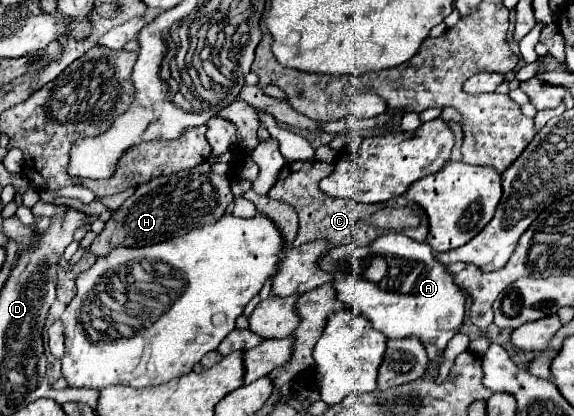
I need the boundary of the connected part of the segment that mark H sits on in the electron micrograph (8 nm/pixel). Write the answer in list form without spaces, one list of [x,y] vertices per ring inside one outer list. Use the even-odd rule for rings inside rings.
[[[192,167],[174,175],[156,177],[136,189],[110,217],[104,231],[92,243],[90,251],[98,257],[106,257],[116,247],[144,247],[180,237],[192,229],[216,223],[226,207],[234,201],[230,181],[222,175],[212,173],[210,167]]]

